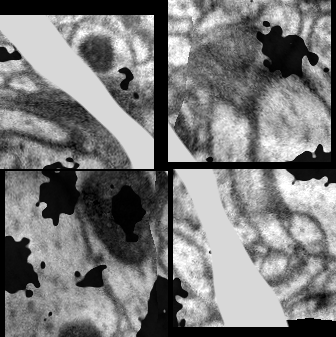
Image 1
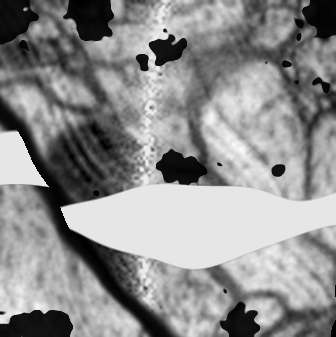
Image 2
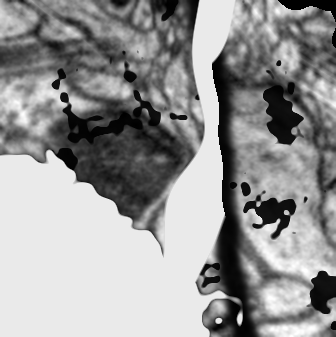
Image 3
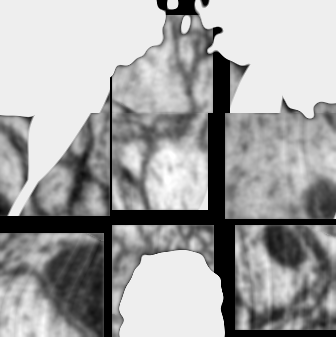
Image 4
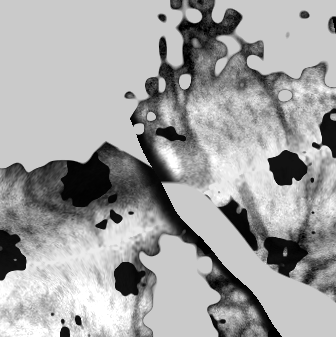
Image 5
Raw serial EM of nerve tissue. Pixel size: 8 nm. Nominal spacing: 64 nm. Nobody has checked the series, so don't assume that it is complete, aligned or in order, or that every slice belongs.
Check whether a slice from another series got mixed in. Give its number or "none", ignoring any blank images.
none

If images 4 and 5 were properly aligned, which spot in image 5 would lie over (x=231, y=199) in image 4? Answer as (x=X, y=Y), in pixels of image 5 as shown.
(x=43, y=299)

